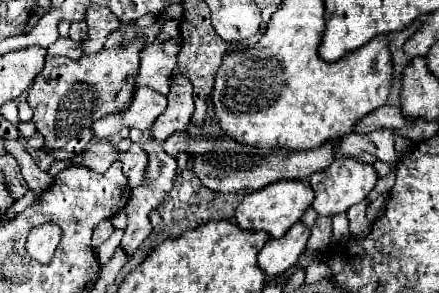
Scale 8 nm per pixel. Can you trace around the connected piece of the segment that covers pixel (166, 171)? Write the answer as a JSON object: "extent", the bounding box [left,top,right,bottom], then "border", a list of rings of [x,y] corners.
{"extent":[120,130,177,258],"border":[[[130,130],[130,140],[138,146],[142,146],[142,150],[148,154],[148,164],[146,164],[146,170],[144,170],[144,180],[140,186],[132,188],[132,196],[124,208],[126,216],[128,216],[128,226],[124,230],[124,236],[122,236],[122,242],[120,242],[120,248],[126,252],[126,256],[130,258],[138,248],[140,244],[152,234],[152,224],[150,224],[150,212],[154,208],[158,208],[164,200],[164,196],[170,192],[170,188],[173,188],[173,179],[176,175],[177,159],[172,156],[168,156],[162,146],[155,141],[152,136],[152,130],[148,132],[140,132],[140,130]]]}

